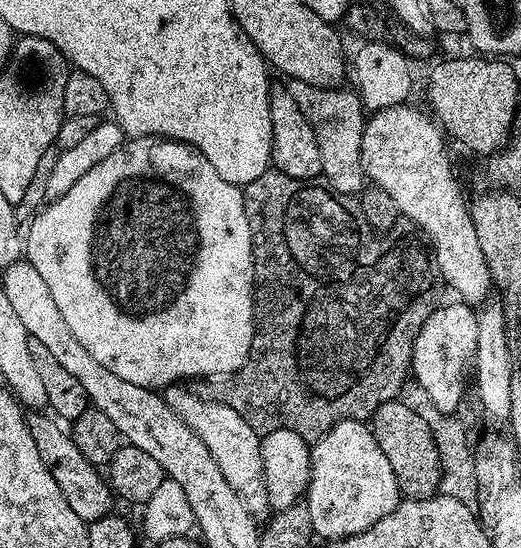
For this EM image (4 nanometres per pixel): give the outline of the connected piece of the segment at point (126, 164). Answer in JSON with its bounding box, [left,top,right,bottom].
[23,137,254,391]

